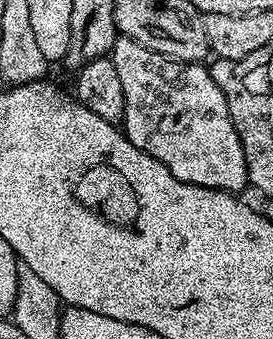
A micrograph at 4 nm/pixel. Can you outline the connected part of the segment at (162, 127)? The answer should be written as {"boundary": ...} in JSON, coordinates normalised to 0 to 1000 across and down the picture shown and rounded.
{"boundary":[[[454,103],[425,112],[399,171],[429,192],[443,263],[458,263],[443,383],[502,440],[575,463],[648,534],[850,569],[908,549],[897,451],[839,345],[824,274],[795,263],[795,239],[744,186],[645,186]]]}

